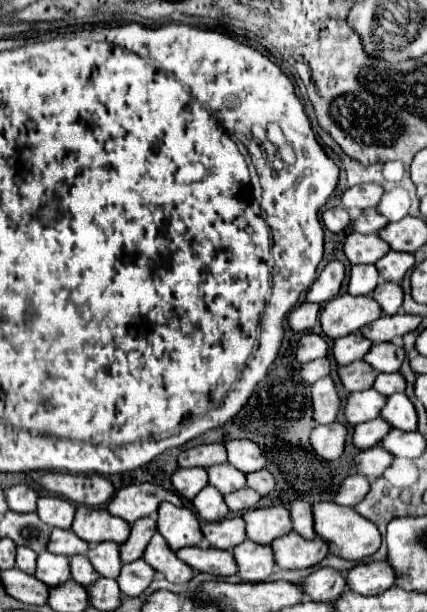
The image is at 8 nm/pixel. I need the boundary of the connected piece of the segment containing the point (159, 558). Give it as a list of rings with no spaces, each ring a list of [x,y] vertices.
[[[155,534],[151,538],[143,560],[151,564],[157,572],[161,572],[169,582],[175,584],[185,584],[195,576],[195,570],[191,566],[185,566],[185,562],[177,558],[177,554],[169,548],[169,544],[161,534]]]

